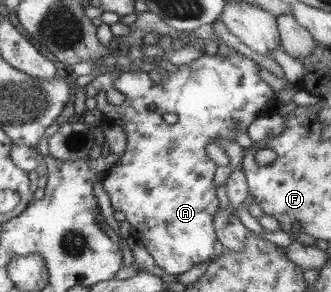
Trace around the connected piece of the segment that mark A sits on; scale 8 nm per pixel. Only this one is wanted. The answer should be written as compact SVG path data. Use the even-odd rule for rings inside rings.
M230 49L230 52L227 56L204 53L189 64L177 65L175 72L169 71L169 75L162 76L157 84L146 72L123 71L112 83L113 90L124 95L125 101L119 105L109 103L104 90L94 96L104 123L109 126L121 126L127 135L127 150L103 176L103 189L111 198L114 211L121 211L127 217L132 236L145 246L157 266L174 276L207 262L215 250L213 222L216 214L219 214L219 200L215 196L213 174L217 166L209 156L207 147L218 139L236 142L236 136L239 133L247 133L254 120L278 114L276 94L271 86L259 77L259 64L235 49ZM149 106L155 106L155 112L149 110ZM169 112L177 114L178 120L175 124L165 123L163 114Z

